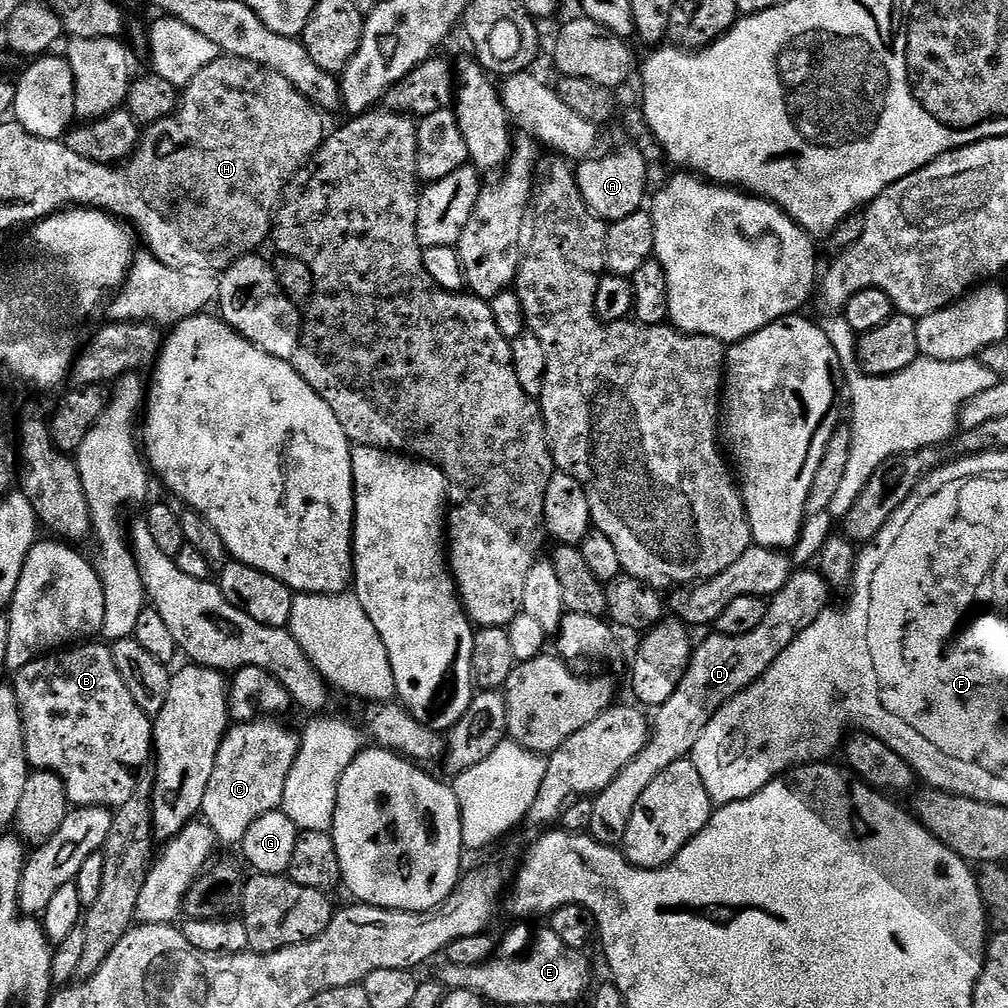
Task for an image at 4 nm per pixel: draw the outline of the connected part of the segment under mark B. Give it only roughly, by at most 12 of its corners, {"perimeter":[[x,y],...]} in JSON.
{"perimeter":[[107,643],[15,673],[29,765],[115,810],[153,721]]}

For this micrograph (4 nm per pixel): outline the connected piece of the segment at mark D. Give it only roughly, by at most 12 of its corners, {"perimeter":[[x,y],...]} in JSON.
{"perimeter":[[793,571],[750,634],[693,647],[646,746],[592,800],[613,846],[646,786],[691,757],[716,711],[759,680],[833,603]]}

